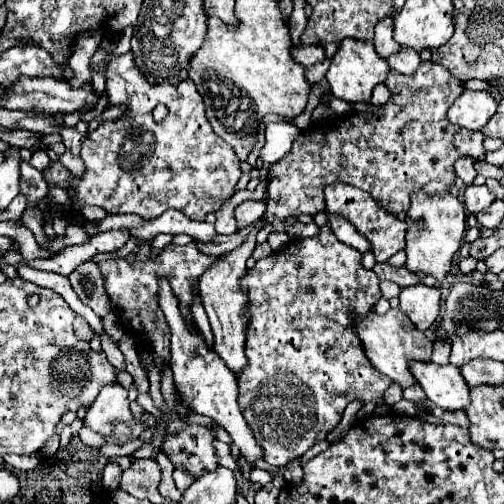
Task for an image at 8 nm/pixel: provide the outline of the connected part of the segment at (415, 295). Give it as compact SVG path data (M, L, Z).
M426 284L402 288L400 310L404 310L418 330L428 330L440 316L440 290Z

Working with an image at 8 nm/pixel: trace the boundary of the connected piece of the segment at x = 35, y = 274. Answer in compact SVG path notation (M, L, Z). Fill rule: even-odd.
M22 264L22 266L16 266L16 268L18 268L18 274L20 274L24 280L30 280L30 282L42 286L42 288L50 288L50 290L58 292L58 294L68 302L68 306L70 306L76 314L80 314L82 318L86 318L86 320L90 322L90 326L94 328L94 332L102 332L102 322L100 322L100 318L98 318L88 306L84 306L84 304L80 302L80 298L78 298L78 296L74 294L74 290L72 290L68 278L58 276L58 274L38 272L38 270L34 270L34 268L30 268L30 266L24 266L24 264Z

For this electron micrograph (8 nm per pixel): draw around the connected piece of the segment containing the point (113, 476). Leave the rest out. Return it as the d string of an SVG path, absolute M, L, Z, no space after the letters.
M110 462L104 468L104 486L114 492L118 488L118 484L120 484L120 476L122 476L122 468L116 462Z

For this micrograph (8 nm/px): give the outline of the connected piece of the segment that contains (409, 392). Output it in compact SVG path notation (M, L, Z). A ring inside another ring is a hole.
M412 384L412 386L408 386L408 388L402 390L402 398L412 400L412 402L420 402L420 400L424 400L426 396L424 396L424 390L422 390L418 384Z

